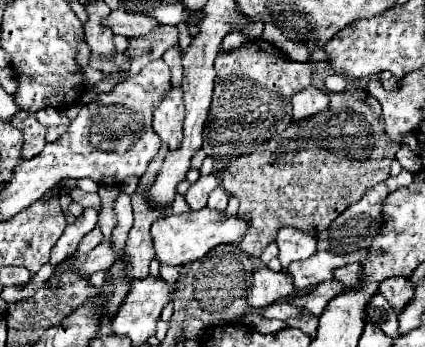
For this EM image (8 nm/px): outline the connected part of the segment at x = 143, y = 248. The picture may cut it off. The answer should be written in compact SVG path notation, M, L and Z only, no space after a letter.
M137 191L133 195L133 211L135 223L125 245L125 263L129 275L139 279L149 275L149 263L153 259L153 237L149 229L153 221L165 217L165 209L149 209L149 205L145 205L145 197L141 197L141 191Z

